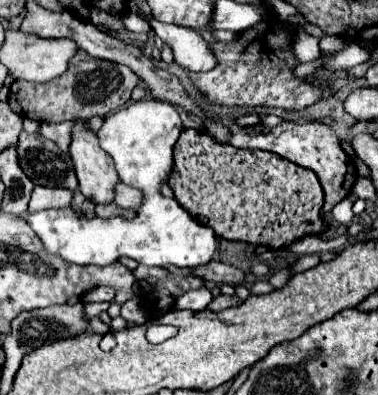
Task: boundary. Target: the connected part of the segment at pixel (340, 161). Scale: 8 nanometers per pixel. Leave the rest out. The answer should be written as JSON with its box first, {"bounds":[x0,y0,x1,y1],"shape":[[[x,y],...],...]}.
{"bounds":[220,119,356,213],"shape":[[[220,119],[220,123],[228,125],[232,129],[230,145],[234,145],[238,149],[262,149],[262,151],[278,153],[280,157],[284,157],[300,167],[312,169],[318,175],[320,185],[324,189],[322,213],[330,213],[332,207],[336,203],[340,203],[340,199],[344,199],[352,191],[352,185],[356,181],[356,167],[350,161],[350,157],[346,155],[346,151],[342,149],[336,131],[332,127],[328,127],[326,123],[312,121],[312,123],[300,125],[294,121],[284,121],[278,127],[266,127],[262,123],[254,125],[254,127],[238,127],[230,119]]]}

